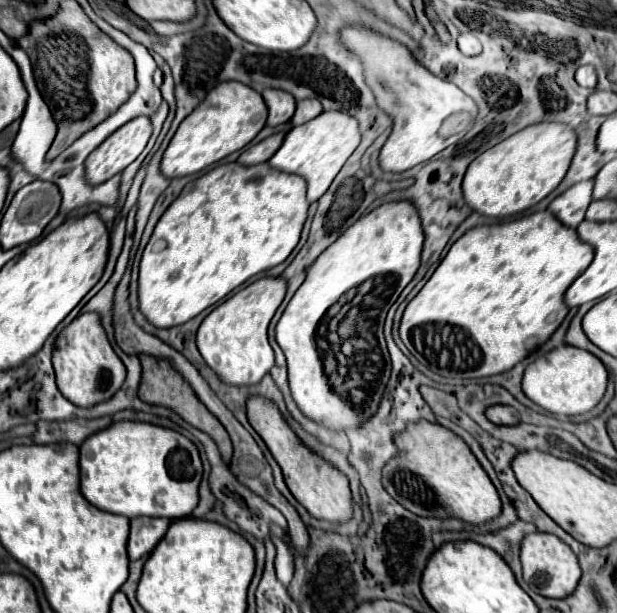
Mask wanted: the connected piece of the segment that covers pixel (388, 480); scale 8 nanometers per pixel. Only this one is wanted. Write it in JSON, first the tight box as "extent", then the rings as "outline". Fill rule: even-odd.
{"extent":[383,424,501,526],"outline":[[[409,424],[395,440],[399,456],[383,468],[383,486],[403,508],[423,518],[459,518],[481,526],[501,514],[499,494],[469,446],[441,424]]]}

